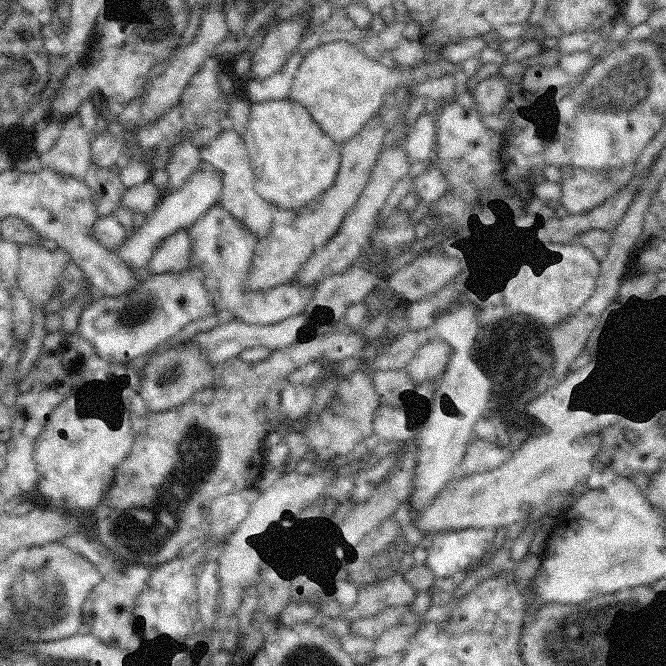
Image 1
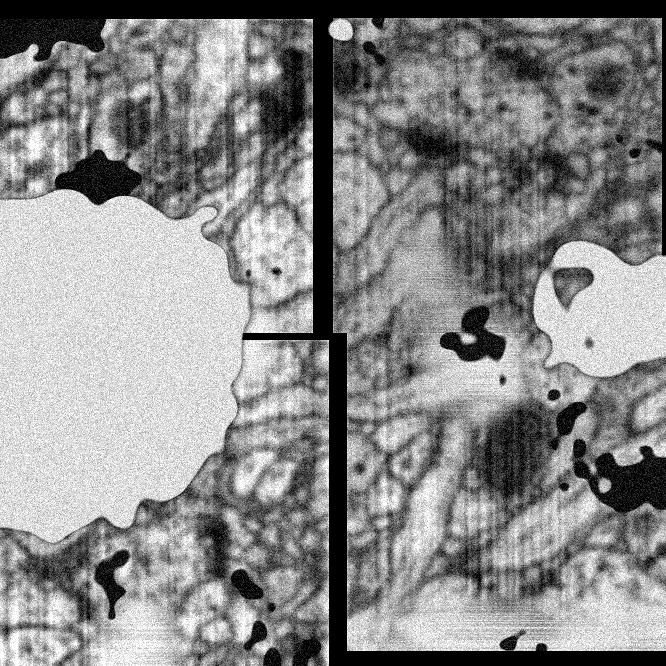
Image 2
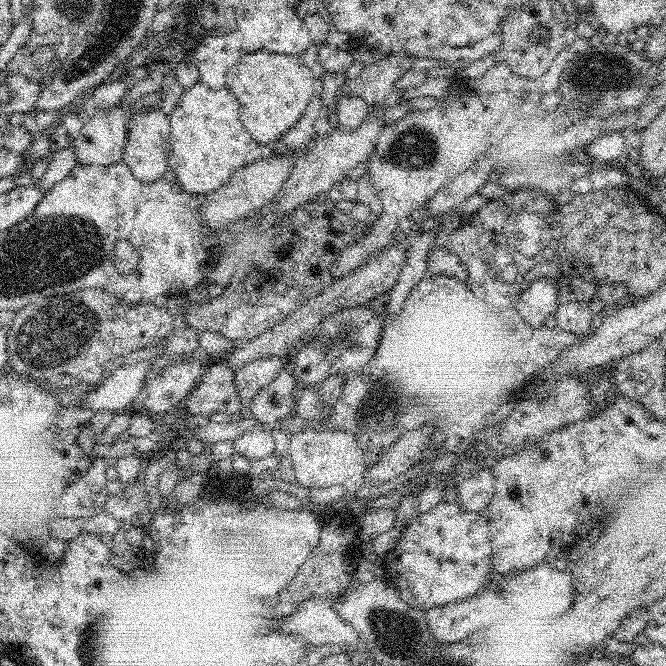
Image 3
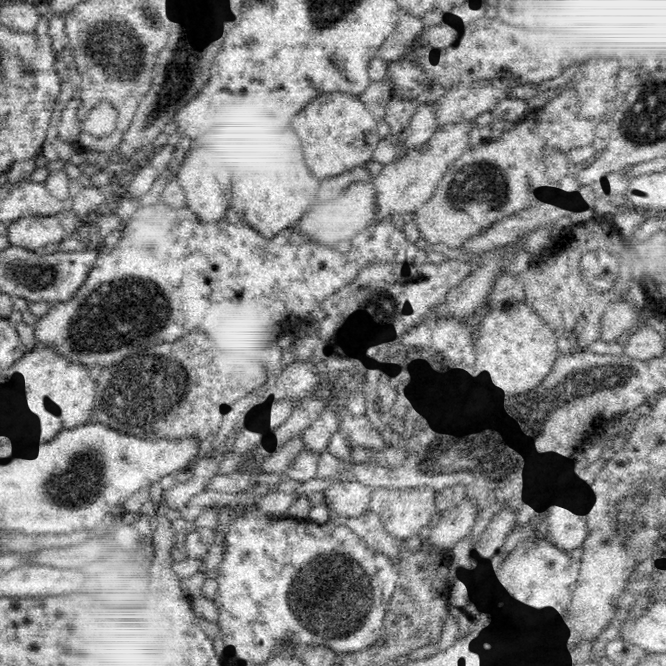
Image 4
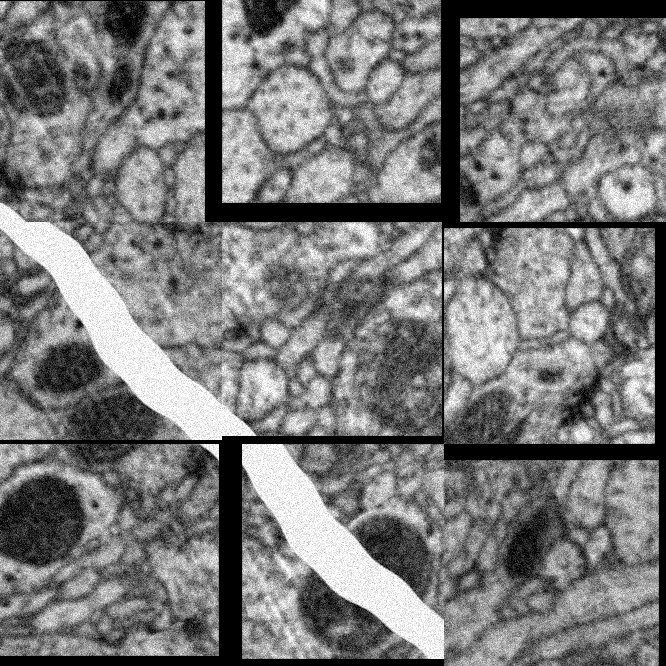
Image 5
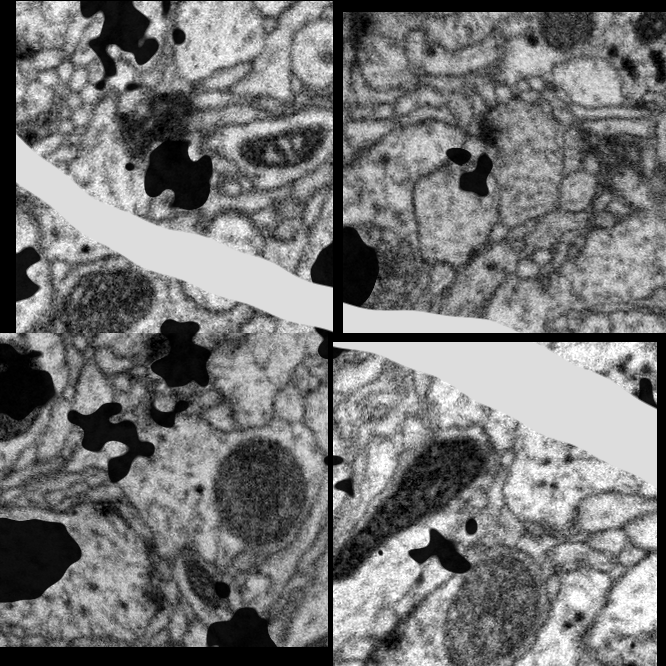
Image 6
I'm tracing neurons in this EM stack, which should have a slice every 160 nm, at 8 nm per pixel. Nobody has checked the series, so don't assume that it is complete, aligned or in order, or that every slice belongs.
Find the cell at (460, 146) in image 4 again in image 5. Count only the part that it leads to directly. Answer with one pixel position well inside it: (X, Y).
(419, 89)

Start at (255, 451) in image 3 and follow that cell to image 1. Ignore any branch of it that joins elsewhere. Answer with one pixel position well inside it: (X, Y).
(397, 426)

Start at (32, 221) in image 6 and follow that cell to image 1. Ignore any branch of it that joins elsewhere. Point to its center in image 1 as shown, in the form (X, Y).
(83, 442)

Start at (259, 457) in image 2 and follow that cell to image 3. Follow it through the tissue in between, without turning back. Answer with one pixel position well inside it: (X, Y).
(120, 388)

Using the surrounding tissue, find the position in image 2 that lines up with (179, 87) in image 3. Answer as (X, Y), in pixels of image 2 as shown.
(232, 192)

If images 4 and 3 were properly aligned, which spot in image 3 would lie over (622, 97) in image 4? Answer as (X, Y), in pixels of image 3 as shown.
(558, 60)

